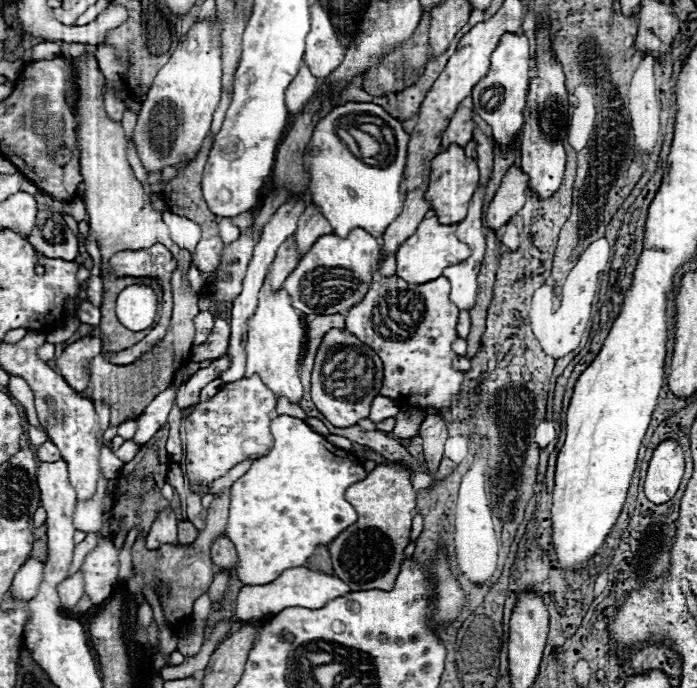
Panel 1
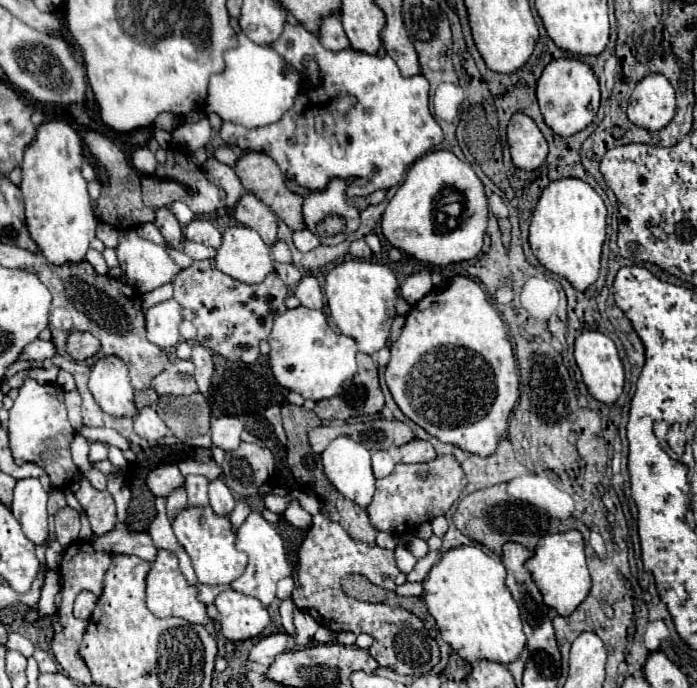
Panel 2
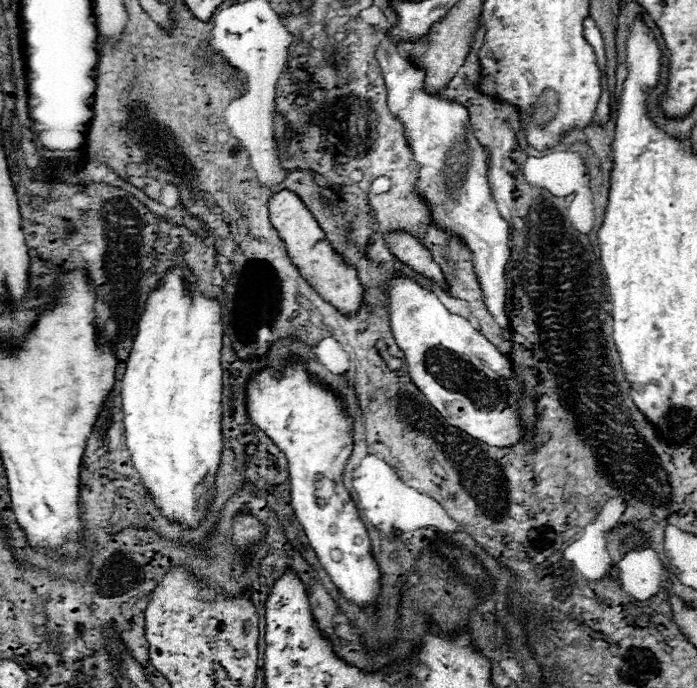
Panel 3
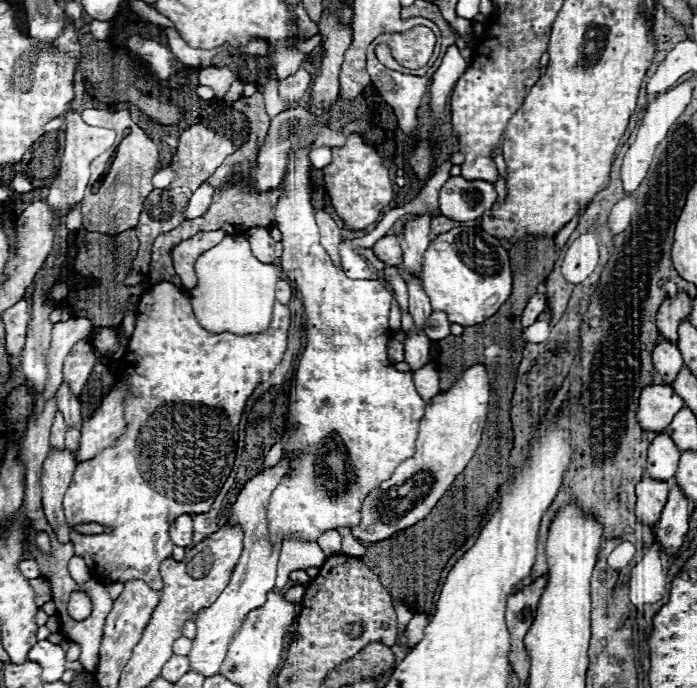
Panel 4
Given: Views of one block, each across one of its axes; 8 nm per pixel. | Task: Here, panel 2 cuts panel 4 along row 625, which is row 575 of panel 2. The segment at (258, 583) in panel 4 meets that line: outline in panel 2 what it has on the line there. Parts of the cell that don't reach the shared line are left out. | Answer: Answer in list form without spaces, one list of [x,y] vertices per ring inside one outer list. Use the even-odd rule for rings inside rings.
[[[184,506],[184,510],[172,520],[172,530],[178,542],[188,552],[196,578],[200,584],[218,586],[236,580],[246,566],[246,554],[236,550],[236,530],[228,516],[218,516],[210,506]]]

